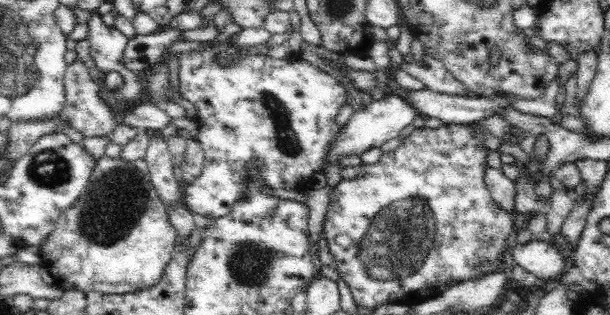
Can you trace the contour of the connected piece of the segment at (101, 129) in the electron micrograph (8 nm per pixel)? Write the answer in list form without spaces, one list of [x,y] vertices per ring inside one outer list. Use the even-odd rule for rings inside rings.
[[[82,60],[72,62],[65,70],[64,78],[66,108],[65,119],[84,137],[108,137],[117,128],[113,112],[100,95],[99,86],[92,80],[90,72]]]

